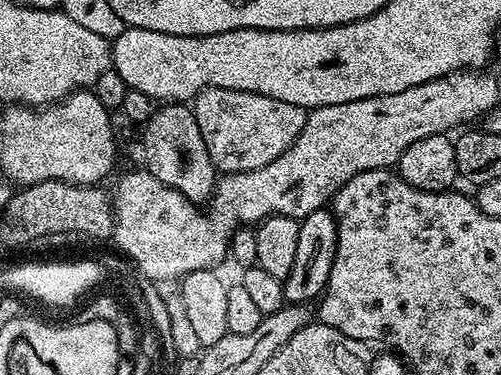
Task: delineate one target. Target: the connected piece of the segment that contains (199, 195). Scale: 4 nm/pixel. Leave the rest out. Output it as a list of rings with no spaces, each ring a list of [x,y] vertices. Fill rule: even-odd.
[[[166,102],[152,114],[152,118],[141,129],[142,148],[146,151],[148,171],[169,188],[176,189],[188,199],[202,202],[216,187],[216,169],[204,146],[200,126],[196,126],[193,107],[182,102]]]

